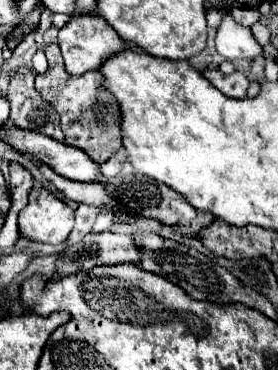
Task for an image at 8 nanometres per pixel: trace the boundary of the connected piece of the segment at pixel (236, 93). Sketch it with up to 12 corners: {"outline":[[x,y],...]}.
{"outline":[[218,69],[202,71],[226,97],[244,99],[250,85],[246,75]]}

